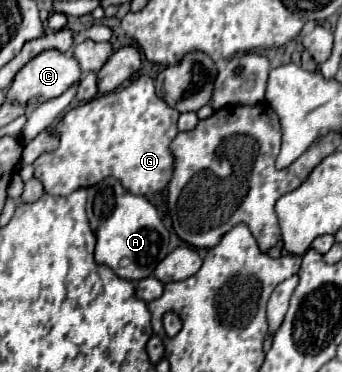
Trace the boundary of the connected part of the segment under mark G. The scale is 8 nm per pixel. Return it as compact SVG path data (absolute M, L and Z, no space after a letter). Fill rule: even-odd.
M148 75L134 79L128 87L116 89L108 95L98 95L88 103L82 103L68 111L52 129L58 137L58 147L50 153L42 153L34 161L34 177L42 181L44 191L50 195L70 195L76 189L92 187L106 177L116 177L122 187L134 195L150 195L168 187L174 173L174 155L170 151L172 139L178 135L176 121L180 113L168 107L154 89L154 81Z

